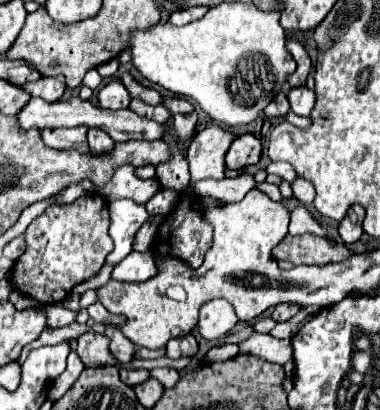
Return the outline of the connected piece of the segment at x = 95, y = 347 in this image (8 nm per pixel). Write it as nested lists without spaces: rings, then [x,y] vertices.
[[[88,331],[78,337],[76,353],[86,367],[98,367],[108,361],[116,361],[116,359],[112,359],[112,353],[108,351],[108,343],[110,343],[110,339],[106,335]]]

